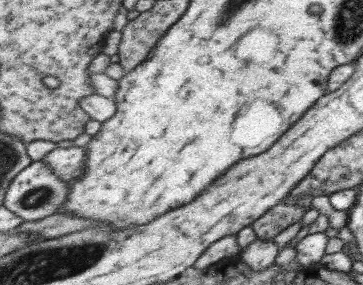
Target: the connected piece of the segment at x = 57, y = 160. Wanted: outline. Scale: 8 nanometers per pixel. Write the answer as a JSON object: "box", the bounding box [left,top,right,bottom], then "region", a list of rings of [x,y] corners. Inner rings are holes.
{"box":[42,147,87,181],"region":[[[85,147],[55,148],[50,151],[42,160],[48,162],[49,166],[61,175],[62,179],[71,181],[83,175],[87,150]]]}

